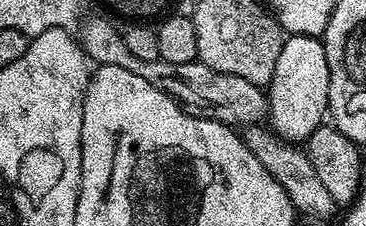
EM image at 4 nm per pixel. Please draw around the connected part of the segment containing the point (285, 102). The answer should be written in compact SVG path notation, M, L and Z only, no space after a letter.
M289 35L283 49L279 53L279 61L275 61L275 73L267 88L269 110L267 123L274 135L288 141L308 141L311 133L322 126L329 110L329 70L327 69L327 53L324 42L316 35Z

